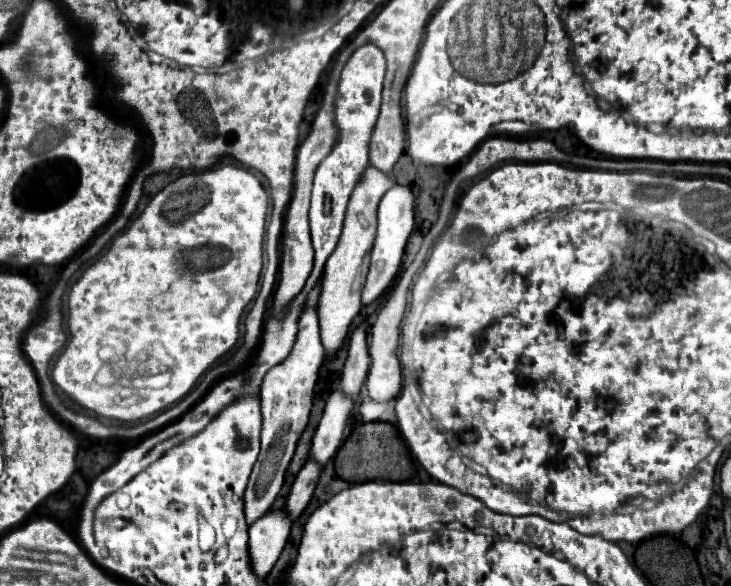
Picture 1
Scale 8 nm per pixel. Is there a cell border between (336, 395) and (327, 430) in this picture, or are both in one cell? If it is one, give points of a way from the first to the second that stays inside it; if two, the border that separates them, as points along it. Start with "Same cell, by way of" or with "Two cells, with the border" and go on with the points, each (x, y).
Same cell, by way of (337, 413)

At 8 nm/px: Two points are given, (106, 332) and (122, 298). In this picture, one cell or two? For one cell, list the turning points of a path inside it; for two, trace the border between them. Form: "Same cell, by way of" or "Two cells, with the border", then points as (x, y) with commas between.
Same cell, by way of (114, 314)

